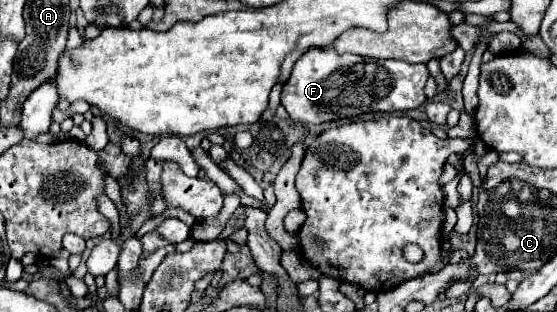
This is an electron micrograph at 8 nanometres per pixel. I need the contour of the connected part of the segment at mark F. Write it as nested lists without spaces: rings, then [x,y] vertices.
[[[309,47],[301,59],[295,63],[289,81],[283,85],[281,103],[285,105],[289,117],[301,123],[325,123],[339,117],[355,117],[367,111],[407,111],[417,109],[427,101],[425,83],[429,79],[427,65],[411,65],[399,59],[371,59],[361,55],[339,55],[331,47]]]

